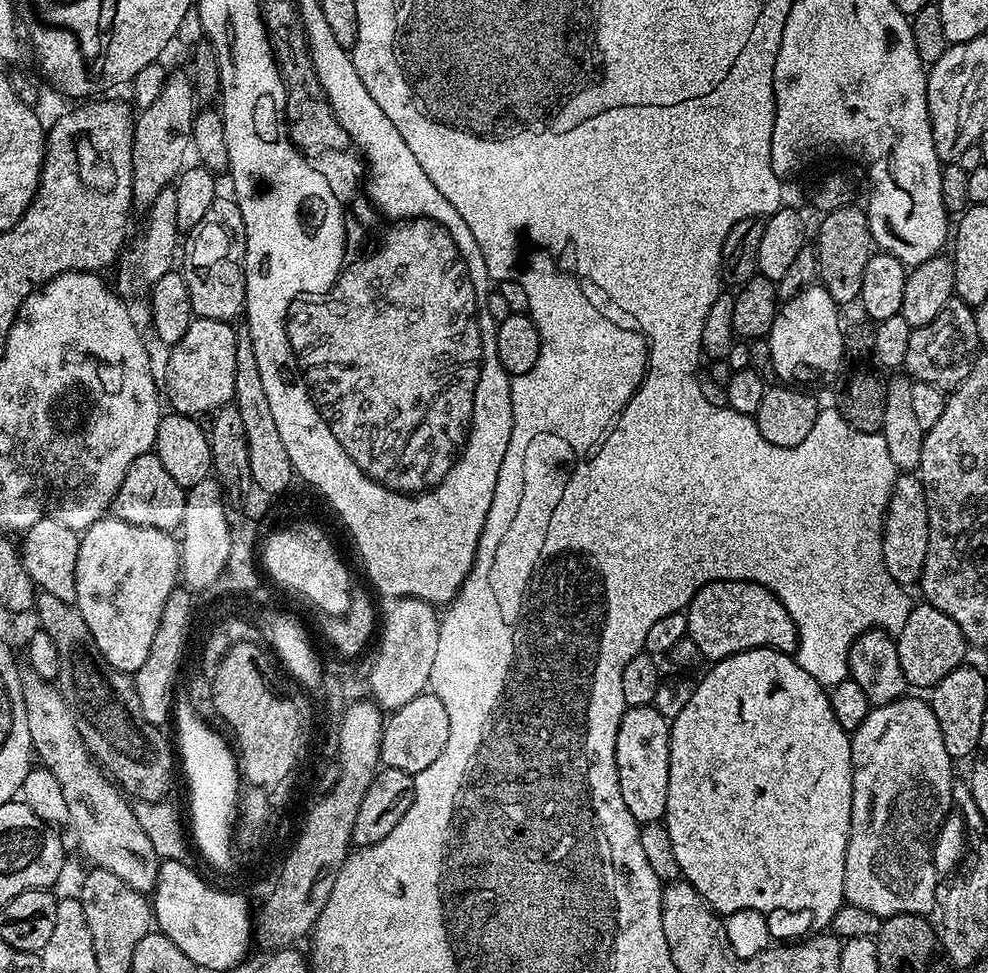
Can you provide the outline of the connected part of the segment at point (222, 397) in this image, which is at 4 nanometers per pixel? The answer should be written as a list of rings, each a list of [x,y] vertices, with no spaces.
[[[196,318],[193,319],[192,325],[186,330],[186,334],[182,334],[182,338],[178,343],[171,345],[170,351],[172,352],[168,356],[168,369],[164,372],[164,380],[162,376],[162,384],[168,387],[168,396],[166,392],[166,400],[170,405],[171,411],[180,412],[184,416],[190,416],[195,418],[198,414],[202,414],[203,411],[215,412],[217,408],[223,406],[223,404],[233,403],[232,395],[234,394],[234,354],[236,353],[236,328],[227,320],[215,320],[214,318]]]

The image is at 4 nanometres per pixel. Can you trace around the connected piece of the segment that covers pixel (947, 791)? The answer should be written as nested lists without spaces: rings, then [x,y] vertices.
[[[905,694],[889,704],[877,704],[866,714],[866,722],[851,733],[852,741],[852,809],[850,834],[846,846],[846,874],[844,899],[862,910],[881,918],[897,916],[903,912],[928,914],[936,908],[938,875],[932,861],[932,847],[936,835],[953,811],[952,767],[954,761],[946,754],[942,742],[942,729],[927,699]]]

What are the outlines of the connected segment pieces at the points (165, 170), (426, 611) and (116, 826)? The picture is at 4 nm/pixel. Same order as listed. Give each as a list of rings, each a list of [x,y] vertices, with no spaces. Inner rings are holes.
[[[169,71],[168,81],[162,86],[162,94],[150,106],[139,109],[132,125],[132,202],[137,209],[151,209],[164,187],[171,185],[185,167],[184,151],[192,144],[192,120],[198,111],[192,80],[184,72]]]
[[[393,597],[387,604],[389,604],[385,610],[383,608],[381,616],[380,616],[380,631],[378,634],[378,639],[376,642],[376,647],[378,646],[378,656],[374,662],[371,661],[369,665],[369,675],[368,675],[368,685],[369,685],[369,693],[371,699],[379,704],[381,709],[386,712],[393,712],[400,709],[402,706],[416,698],[418,694],[424,692],[429,687],[429,678],[431,667],[434,666],[435,659],[435,651],[438,650],[438,634],[440,633],[440,621],[439,621],[439,613],[437,609],[431,605],[426,603],[424,600],[414,599],[412,597]]]
[[[24,666],[20,668],[20,685],[22,698],[26,702],[26,727],[30,729],[30,742],[33,753],[38,757],[39,763],[48,768],[58,778],[58,786],[62,786],[62,798],[68,803],[68,824],[76,831],[76,840],[89,860],[89,865],[110,870],[110,874],[126,882],[138,892],[151,893],[156,887],[156,875],[162,863],[156,855],[154,846],[150,846],[150,838],[146,830],[138,822],[133,805],[125,798],[121,789],[112,783],[92,759],[88,748],[82,742],[82,734],[78,734],[78,726],[66,698],[60,693],[59,687],[53,681],[42,678],[33,668]]]

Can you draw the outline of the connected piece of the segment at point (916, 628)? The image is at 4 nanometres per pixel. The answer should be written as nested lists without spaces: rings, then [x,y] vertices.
[[[927,602],[913,605],[910,617],[902,630],[896,634],[895,641],[903,677],[914,690],[934,688],[950,670],[963,665],[963,658],[968,650],[967,640],[962,630],[959,630],[958,624]]]

